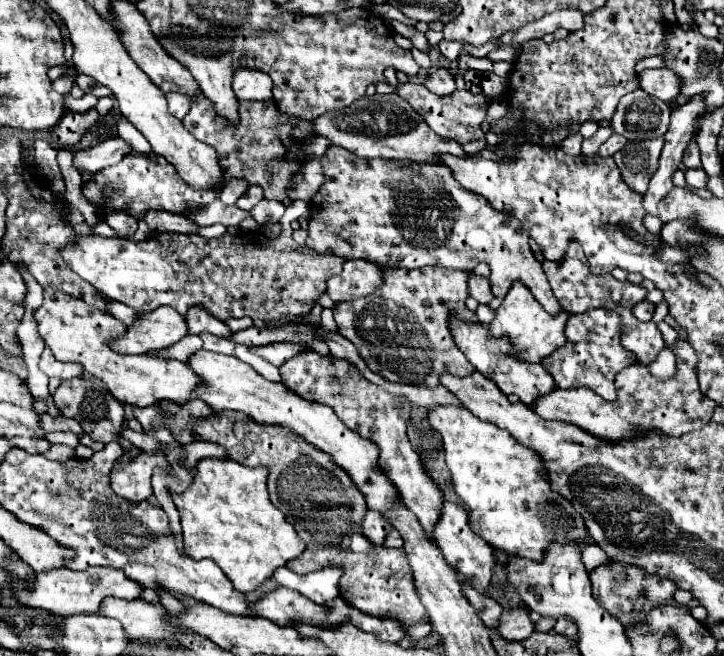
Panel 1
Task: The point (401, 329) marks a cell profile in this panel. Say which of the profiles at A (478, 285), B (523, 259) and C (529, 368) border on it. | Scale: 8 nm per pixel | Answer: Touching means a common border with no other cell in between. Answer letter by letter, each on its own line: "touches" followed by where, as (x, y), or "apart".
A: touches (468, 284)
B: touches (425, 265)
C: touches (455, 341)

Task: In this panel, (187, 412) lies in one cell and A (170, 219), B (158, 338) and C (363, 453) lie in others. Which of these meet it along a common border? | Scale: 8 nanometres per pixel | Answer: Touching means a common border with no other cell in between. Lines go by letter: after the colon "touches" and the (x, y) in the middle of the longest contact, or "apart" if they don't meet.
A: apart
B: apart
C: touches (206, 403)

